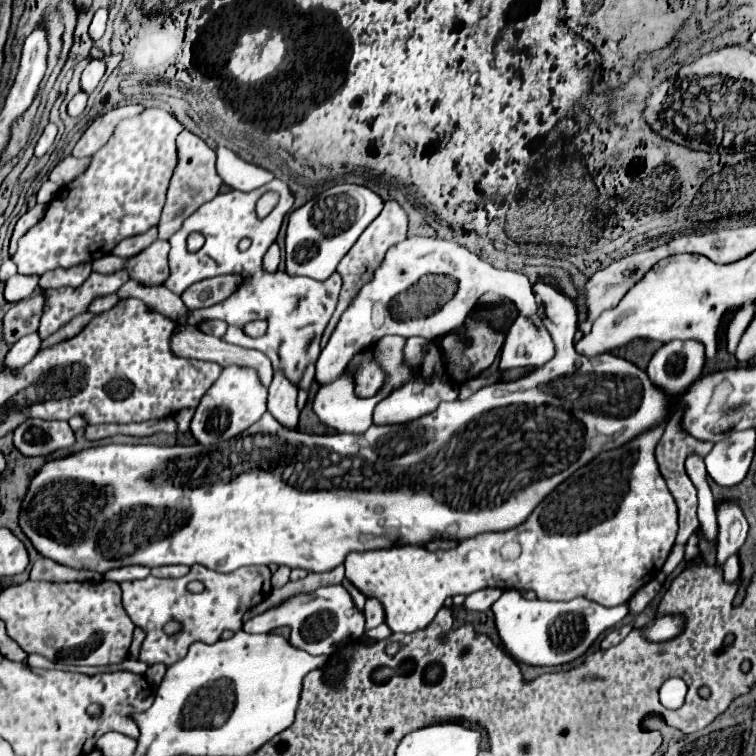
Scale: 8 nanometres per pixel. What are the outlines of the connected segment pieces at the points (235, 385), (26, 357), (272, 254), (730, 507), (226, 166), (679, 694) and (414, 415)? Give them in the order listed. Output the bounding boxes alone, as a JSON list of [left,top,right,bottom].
[[190,365,268,445],[4,333,40,373],[264,243,280,271],[716,501,748,567],[216,147,272,191],[660,677,686,709],[374,377,458,425]]

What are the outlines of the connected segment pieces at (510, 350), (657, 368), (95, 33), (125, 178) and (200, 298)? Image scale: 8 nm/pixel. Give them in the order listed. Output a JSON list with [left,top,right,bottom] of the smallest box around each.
[[500,313,554,369],[648,341,706,393],[88,9,108,41],[12,109,182,275],[182,275,240,311]]

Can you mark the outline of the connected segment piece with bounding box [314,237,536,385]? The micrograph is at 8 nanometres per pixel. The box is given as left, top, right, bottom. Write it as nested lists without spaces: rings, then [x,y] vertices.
[[[408,237],[406,241],[396,243],[388,249],[372,281],[360,289],[356,301],[352,301],[352,305],[342,315],[328,345],[322,349],[316,361],[314,379],[320,385],[332,383],[344,373],[354,353],[378,343],[384,335],[420,335],[426,339],[444,337],[464,323],[466,315],[478,303],[478,297],[486,291],[512,297],[524,315],[534,313],[536,301],[526,275],[516,271],[498,271],[478,255],[470,253],[466,247],[460,247],[456,241],[444,241],[436,237]]]

